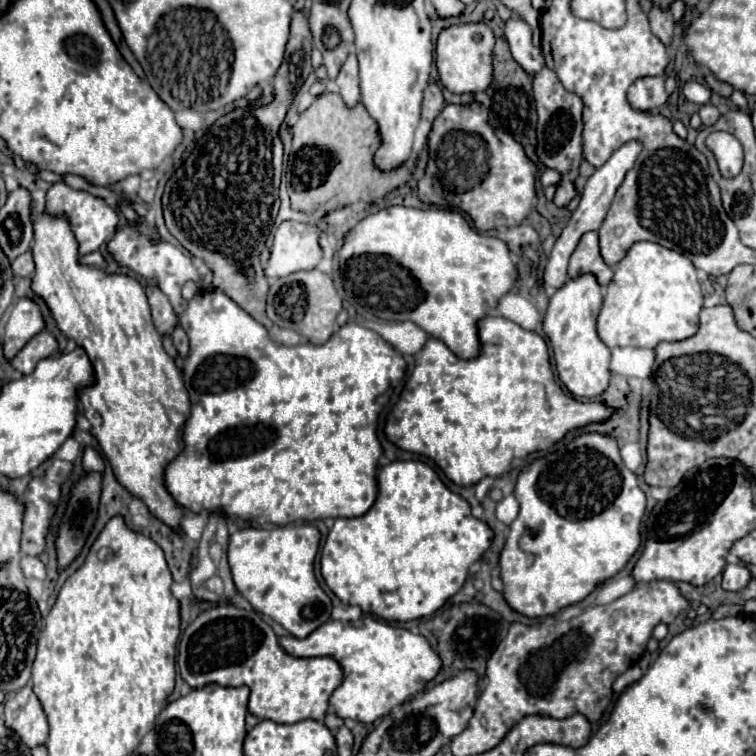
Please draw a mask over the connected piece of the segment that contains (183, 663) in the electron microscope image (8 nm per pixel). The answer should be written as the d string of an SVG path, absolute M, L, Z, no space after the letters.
M218 605L206 609L198 619L194 619L186 631L182 633L178 645L176 663L180 667L182 679L192 687L204 687L208 683L218 683L224 687L250 687L250 703L248 711L260 719L270 719L276 723L298 723L302 719L316 719L322 721L328 711L328 699L332 691L342 683L344 673L336 659L332 657L294 657L288 655L278 641L278 635L272 627L260 617L258 611L242 609L234 605Z

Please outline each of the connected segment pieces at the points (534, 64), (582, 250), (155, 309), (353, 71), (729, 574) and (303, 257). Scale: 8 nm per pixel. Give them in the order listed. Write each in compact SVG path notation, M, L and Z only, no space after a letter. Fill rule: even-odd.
M510 17L506 21L506 39L512 51L512 57L524 67L524 71L532 77L536 71L544 67L544 55L540 47L532 45L532 27L520 17Z
M588 231L582 235L576 251L570 257L568 275L574 279L582 273L594 273L600 285L608 285L612 279L612 269L604 263L598 245L598 231Z
M156 285L146 287L146 297L148 297L150 309L152 309L152 321L154 321L156 331L160 335L172 335L178 319L176 319L172 305L168 303L168 297Z
M354 53L348 55L344 67L340 69L336 85L340 87L340 95L344 103L348 107L356 107L356 103L360 101L360 87L358 87L358 61Z
M726 565L722 575L722 587L726 591L740 591L750 581L750 569L746 565Z
M286 221L278 227L272 255L270 255L270 277L284 277L296 271L314 269L322 259L320 247L320 225L292 223Z

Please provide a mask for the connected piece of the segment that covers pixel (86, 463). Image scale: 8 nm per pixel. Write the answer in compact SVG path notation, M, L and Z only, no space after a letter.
M86 447L86 449L84 449L82 467L84 467L84 473L92 473L92 471L104 473L104 461L102 461L102 457L100 457L92 447Z

